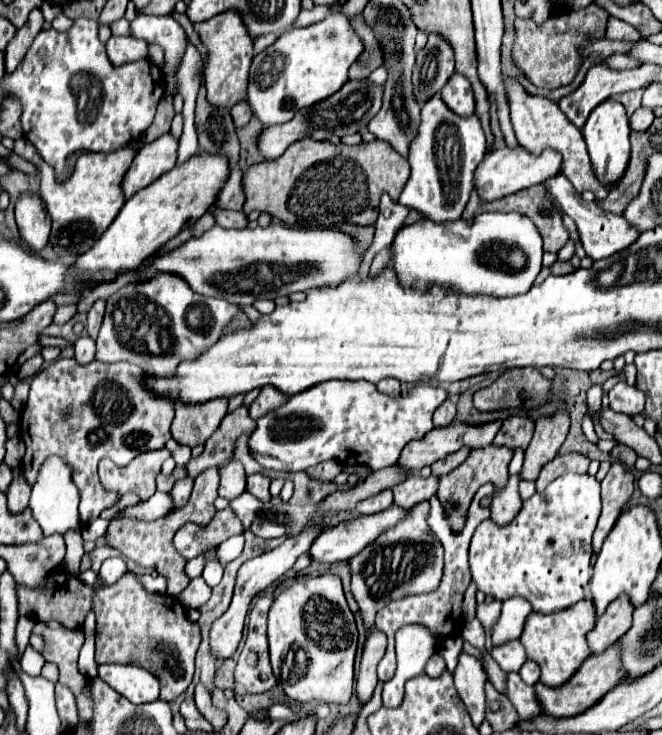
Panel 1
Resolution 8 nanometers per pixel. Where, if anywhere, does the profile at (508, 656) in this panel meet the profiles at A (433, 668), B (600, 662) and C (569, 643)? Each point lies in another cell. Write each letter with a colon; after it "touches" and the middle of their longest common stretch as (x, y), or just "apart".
A: apart
B: apart
C: touches (525, 649)

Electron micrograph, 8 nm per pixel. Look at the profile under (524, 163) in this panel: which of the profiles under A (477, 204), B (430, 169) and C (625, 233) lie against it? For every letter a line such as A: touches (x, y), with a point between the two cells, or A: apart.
A: touches (505, 196)
B: touches (474, 171)
C: touches (551, 177)

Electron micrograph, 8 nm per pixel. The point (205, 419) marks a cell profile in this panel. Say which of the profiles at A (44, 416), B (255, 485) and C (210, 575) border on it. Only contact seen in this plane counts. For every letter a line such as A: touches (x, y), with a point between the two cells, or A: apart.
A: touches (172, 420)
B: apart
C: apart

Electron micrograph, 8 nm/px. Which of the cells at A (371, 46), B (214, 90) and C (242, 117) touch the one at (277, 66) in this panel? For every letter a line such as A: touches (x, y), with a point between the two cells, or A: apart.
A: touches (362, 45)
B: touches (248, 76)
C: touches (249, 106)

